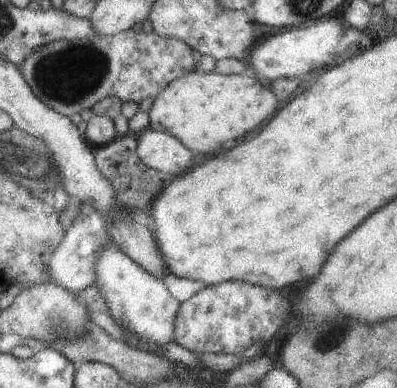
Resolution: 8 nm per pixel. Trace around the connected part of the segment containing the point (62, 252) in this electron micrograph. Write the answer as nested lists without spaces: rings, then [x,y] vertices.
[[[81,203],[78,215],[74,217],[70,227],[63,233],[60,243],[52,251],[48,263],[46,263],[46,275],[50,277],[48,283],[58,283],[58,287],[68,289],[74,297],[92,283],[94,277],[94,261],[104,245],[104,241],[111,239],[106,231],[104,219],[86,203]]]

